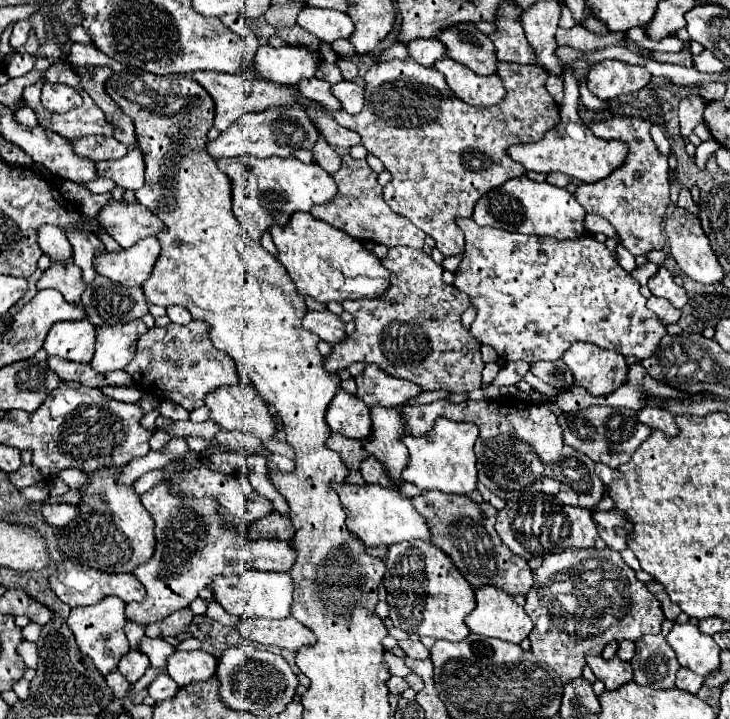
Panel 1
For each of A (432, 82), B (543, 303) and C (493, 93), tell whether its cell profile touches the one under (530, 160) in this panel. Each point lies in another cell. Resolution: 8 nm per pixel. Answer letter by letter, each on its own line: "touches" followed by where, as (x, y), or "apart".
A: touches (531, 142)
B: apart
C: apart

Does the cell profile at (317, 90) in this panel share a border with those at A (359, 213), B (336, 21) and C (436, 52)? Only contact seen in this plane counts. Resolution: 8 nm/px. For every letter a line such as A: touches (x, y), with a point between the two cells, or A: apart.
A: apart
B: apart
C: apart

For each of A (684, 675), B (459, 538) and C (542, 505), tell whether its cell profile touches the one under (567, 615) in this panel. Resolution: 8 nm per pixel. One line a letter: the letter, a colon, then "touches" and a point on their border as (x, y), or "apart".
A: apart
B: touches (531, 584)
C: touches (568, 549)

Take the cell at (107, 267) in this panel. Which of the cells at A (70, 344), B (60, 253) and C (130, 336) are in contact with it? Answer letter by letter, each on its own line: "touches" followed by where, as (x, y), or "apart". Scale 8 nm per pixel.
A: apart
B: apart
C: apart

